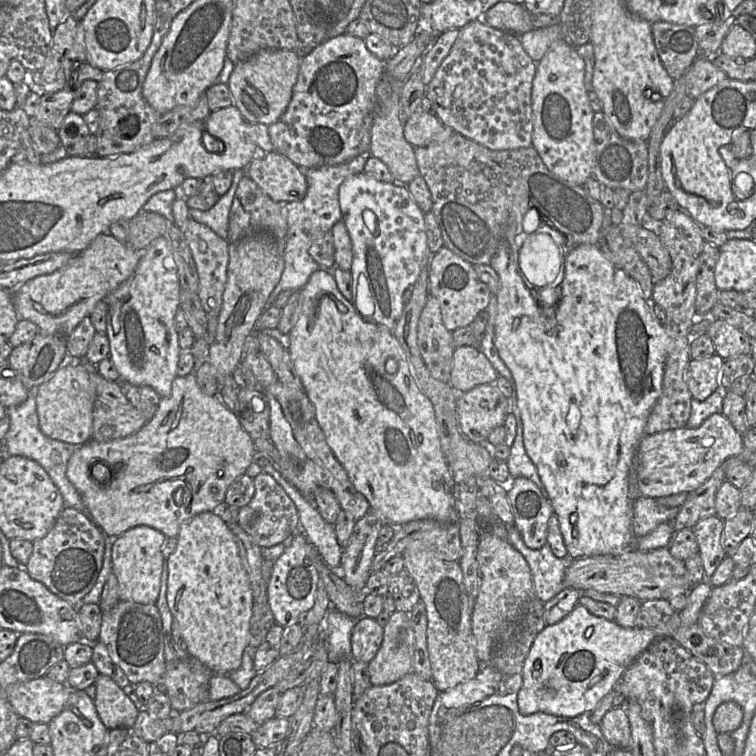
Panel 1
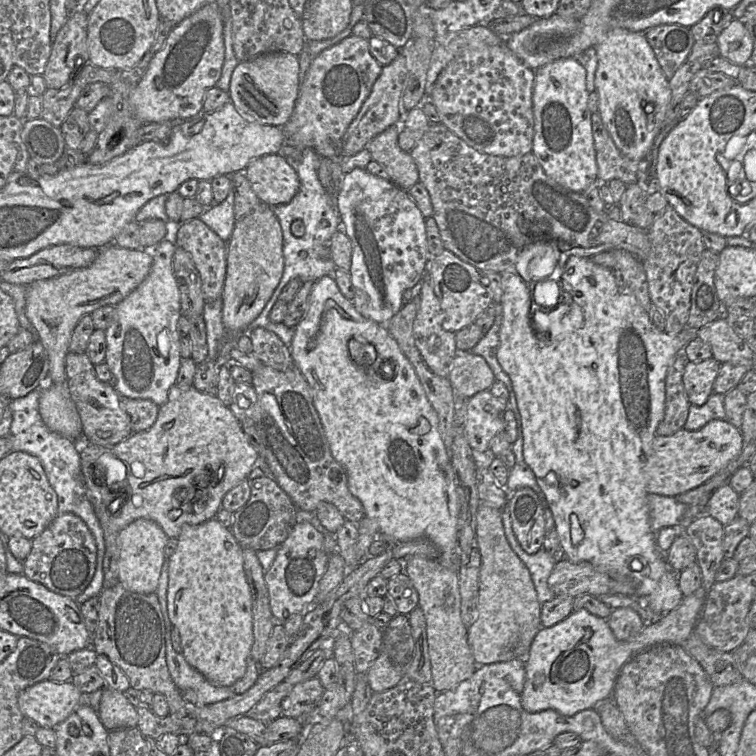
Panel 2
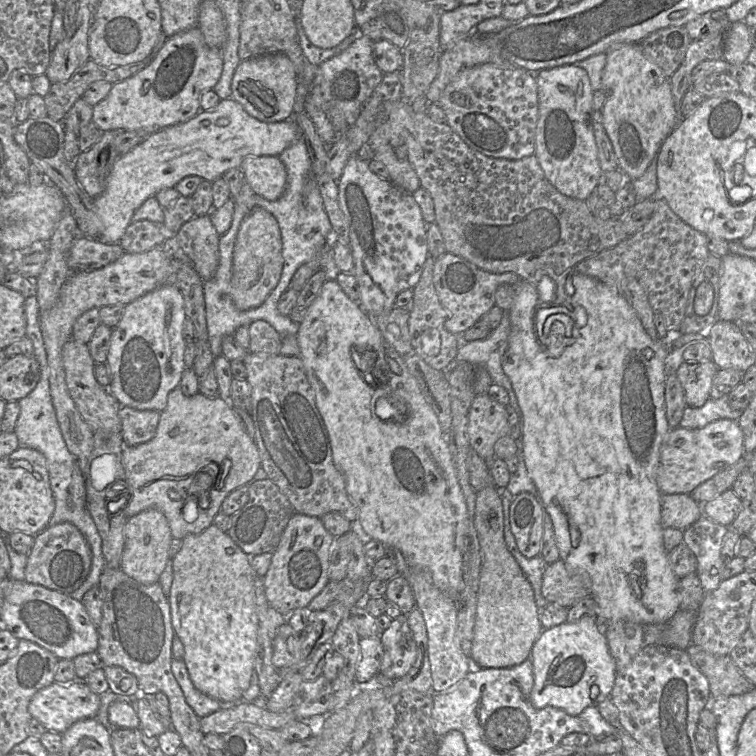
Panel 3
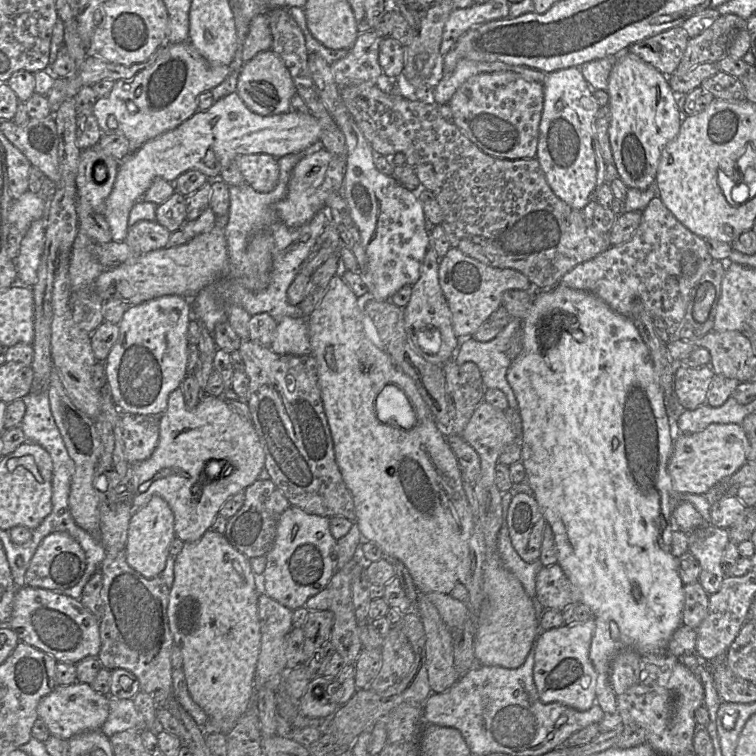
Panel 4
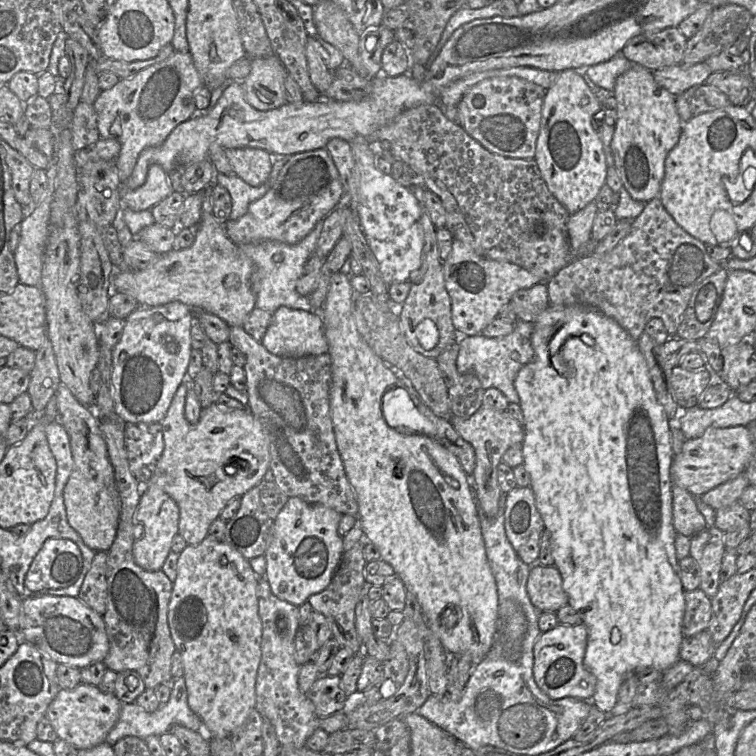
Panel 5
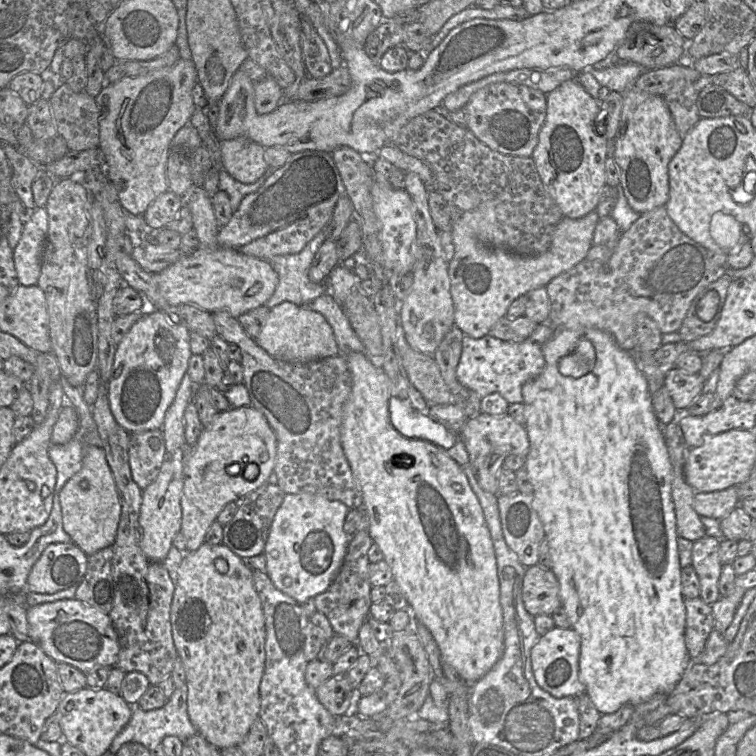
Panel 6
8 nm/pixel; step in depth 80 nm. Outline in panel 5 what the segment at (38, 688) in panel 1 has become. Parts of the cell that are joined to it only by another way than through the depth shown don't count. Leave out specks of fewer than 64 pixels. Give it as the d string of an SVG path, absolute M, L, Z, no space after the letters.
M80 683L74 689L60 689L48 706L45 718L59 739L78 750L87 750L105 742L119 719L121 707L122 703L114 694L106 694L97 686Z

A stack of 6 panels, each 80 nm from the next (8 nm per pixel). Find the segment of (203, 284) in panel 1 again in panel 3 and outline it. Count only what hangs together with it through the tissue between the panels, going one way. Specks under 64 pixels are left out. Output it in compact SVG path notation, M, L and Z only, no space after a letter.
M208 215L195 216L184 223L176 233L180 250L206 282L216 273L219 265L220 236Z

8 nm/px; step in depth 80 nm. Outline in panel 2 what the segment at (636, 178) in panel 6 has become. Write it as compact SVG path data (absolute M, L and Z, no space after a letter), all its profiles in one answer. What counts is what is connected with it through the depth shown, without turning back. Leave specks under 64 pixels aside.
M611 29L594 47L598 66L594 92L599 95L599 113L615 145L626 158L644 162L667 121L671 88L645 33Z

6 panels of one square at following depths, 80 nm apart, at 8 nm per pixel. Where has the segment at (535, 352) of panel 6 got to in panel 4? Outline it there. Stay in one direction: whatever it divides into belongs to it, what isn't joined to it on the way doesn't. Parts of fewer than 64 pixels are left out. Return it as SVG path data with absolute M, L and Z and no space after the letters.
M511 316L509 323L503 327L501 332L492 340L480 342L470 337L463 341L455 349L454 362L461 365L465 362L474 363L481 374L482 383L487 388L496 388L501 390L507 398L509 407L518 410L518 401L509 385L506 374L512 361L518 356L522 350L523 320Z

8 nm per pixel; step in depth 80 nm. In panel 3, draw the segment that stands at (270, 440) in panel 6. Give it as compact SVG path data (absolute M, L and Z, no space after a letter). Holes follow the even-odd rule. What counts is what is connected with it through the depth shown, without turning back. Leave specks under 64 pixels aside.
M177 387L168 394L167 406L160 412L155 436L136 446L125 445L121 453L121 464L130 494L120 497L116 503L110 501L109 512L118 514L124 510L126 517L131 518L146 509L156 509L166 517L172 537L182 540L189 534L203 532L213 524L224 499L235 489L252 482L261 468L261 458L255 441L247 434L229 401L220 397L208 397L200 392L186 396ZM225 459L231 461L230 470L225 479L220 480L222 470L208 490L209 506L207 509L198 506L196 520L186 521L184 510L187 503L196 500L195 497L188 497L188 489L196 474L212 462L220 465L221 470Z

